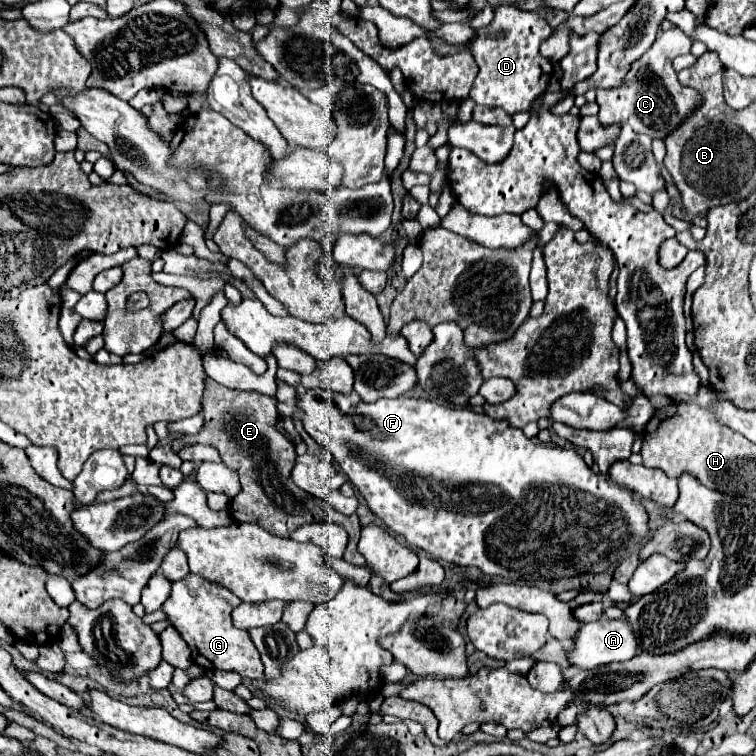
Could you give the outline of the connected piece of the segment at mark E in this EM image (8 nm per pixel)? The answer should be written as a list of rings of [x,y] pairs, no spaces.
[[[206,379],[202,407],[204,407],[204,431],[200,431],[196,439],[176,439],[174,453],[184,443],[196,443],[196,441],[208,443],[220,451],[222,463],[234,469],[240,475],[242,483],[242,491],[232,499],[230,505],[234,521],[258,523],[262,529],[280,537],[290,537],[292,529],[304,523],[316,523],[316,521],[338,523],[348,533],[348,547],[344,551],[344,561],[358,567],[366,567],[366,559],[358,551],[358,539],[362,529],[358,515],[342,515],[328,501],[318,499],[302,491],[298,485],[294,485],[290,471],[296,463],[296,451],[294,445],[274,429],[274,423],[278,421],[278,411],[276,411],[276,401],[272,397],[262,393],[232,391],[218,385],[212,379]]]

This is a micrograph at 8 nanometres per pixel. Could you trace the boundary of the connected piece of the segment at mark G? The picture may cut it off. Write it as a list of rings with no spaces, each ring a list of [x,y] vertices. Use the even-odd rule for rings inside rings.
[[[190,573],[184,579],[172,583],[172,593],[164,601],[162,611],[166,613],[170,623],[178,629],[182,639],[188,643],[192,651],[192,661],[196,665],[204,669],[234,671],[250,679],[264,679],[264,667],[260,663],[258,651],[248,631],[232,625],[230,613],[238,603],[240,599],[234,593],[230,593],[226,587]]]

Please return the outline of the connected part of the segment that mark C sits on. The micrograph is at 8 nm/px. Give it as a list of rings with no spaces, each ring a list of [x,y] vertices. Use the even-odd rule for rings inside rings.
[[[670,29],[658,35],[648,53],[644,53],[624,77],[624,87],[596,91],[600,105],[600,125],[610,127],[612,123],[628,123],[636,133],[644,133],[652,139],[666,139],[674,129],[678,129],[692,115],[692,111],[702,107],[704,101],[698,91],[678,81],[672,67],[672,61],[678,55],[690,53],[692,43],[694,39],[680,29]]]

